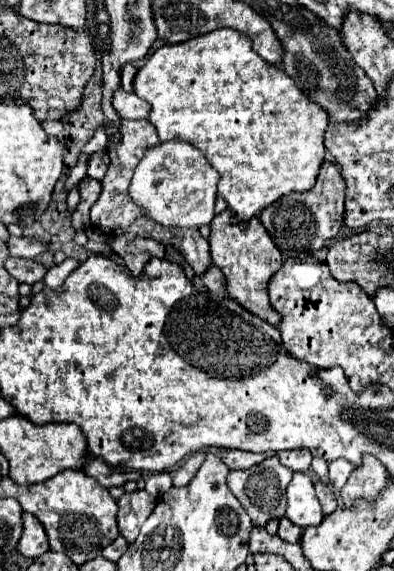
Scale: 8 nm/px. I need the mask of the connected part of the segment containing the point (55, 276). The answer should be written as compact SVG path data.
M66 258L62 264L58 264L58 266L52 266L48 272L46 272L46 276L44 276L44 282L46 282L46 286L48 288L60 288L62 286L62 282L66 280L66 276L72 272L72 270L76 270L78 268L78 262L74 260L74 258Z

